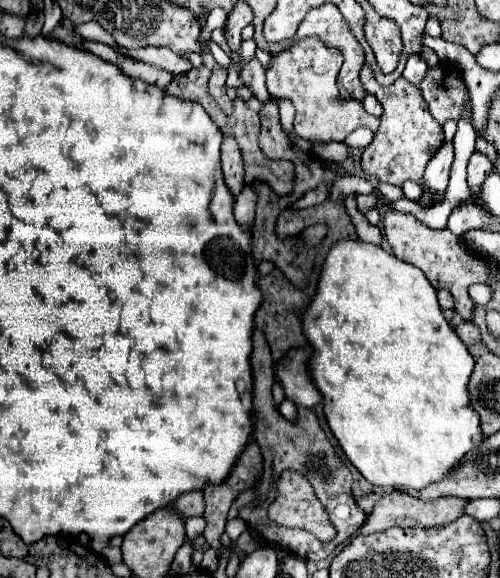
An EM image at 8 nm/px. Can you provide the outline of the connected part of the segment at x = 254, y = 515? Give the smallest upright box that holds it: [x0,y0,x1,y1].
[240,330,366,546]

